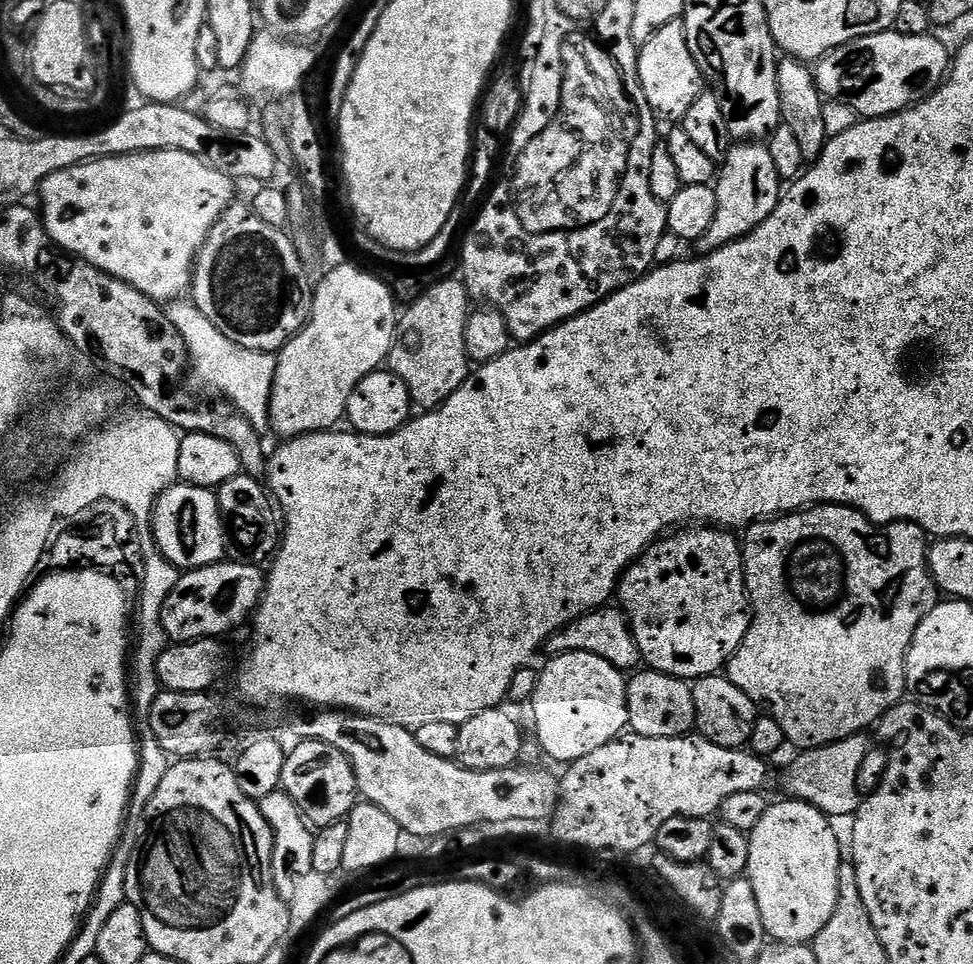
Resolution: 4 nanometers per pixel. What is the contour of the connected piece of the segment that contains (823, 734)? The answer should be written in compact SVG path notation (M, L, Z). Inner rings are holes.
M818 504L809 506L799 512L781 514L775 518L758 520L748 525L742 536L744 554L745 585L754 611L750 616L746 638L738 646L738 650L729 658L726 675L742 694L749 696L761 713L767 714L782 726L782 734L789 745L797 744L797 749L807 750L821 748L844 740L847 736L861 735L871 726L879 725L881 718L891 708L905 699L908 688L908 651L912 645L918 626L934 610L938 603L938 589L932 580L932 572L928 569L929 541L924 529L917 524L893 522L890 524L873 524L855 508L846 504Z

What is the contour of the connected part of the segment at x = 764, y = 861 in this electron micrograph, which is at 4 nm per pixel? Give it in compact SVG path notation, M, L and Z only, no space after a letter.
M784 798L781 804L769 803L762 822L754 826L750 842L750 862L746 877L753 884L761 910L762 926L773 941L781 944L808 944L830 922L840 897L840 840L832 829L833 821L812 804Z

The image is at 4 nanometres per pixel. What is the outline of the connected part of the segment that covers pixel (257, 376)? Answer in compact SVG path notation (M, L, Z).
M181 298L173 300L167 305L168 320L176 327L175 335L186 346L188 351L188 362L190 365L190 380L197 384L195 387L209 388L209 393L231 402L242 413L249 422L253 424L261 434L267 433L270 428L268 418L268 407L272 401L272 387L274 386L274 374L276 373L276 356L271 352L259 352L258 350L246 350L246 346L238 346L238 342L230 342L202 310L191 299Z

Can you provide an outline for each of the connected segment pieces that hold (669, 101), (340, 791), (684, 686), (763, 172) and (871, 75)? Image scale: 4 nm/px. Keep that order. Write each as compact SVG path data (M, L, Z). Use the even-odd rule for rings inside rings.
M683 19L670 22L670 26L662 26L650 42L639 45L638 78L642 82L642 94L646 94L646 102L661 121L683 121L686 110L690 110L700 97L700 76L702 80L702 65L694 62L694 54L690 54Z
M301 739L299 743L300 745L293 752L291 749L284 757L280 786L283 792L294 802L294 806L304 815L304 819L308 821L309 825L313 829L319 830L330 826L334 822L344 820L350 815L353 808L356 807L358 793L356 791L354 770L352 769L351 762L346 758L346 754L342 754L342 750L338 750L326 742Z
M640 670L627 681L627 685L628 728L635 735L646 738L674 738L689 735L695 729L694 694L689 681L661 672Z
M733 143L726 158L719 165L718 179L714 187L718 198L718 210L714 214L714 222L710 222L710 230L706 230L706 234L702 234L698 242L701 253L713 252L730 242L741 240L758 226L762 226L762 222L766 222L770 214L774 214L774 210L780 204L782 181L767 143Z
M889 30L851 40L815 61L814 75L821 96L850 105L860 118L889 116L919 104L944 82L950 52L932 36L907 36Z

